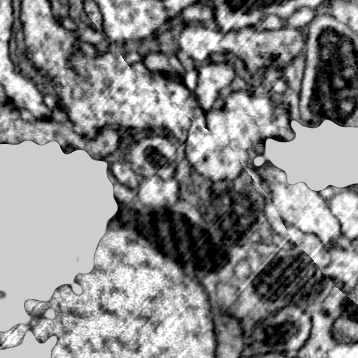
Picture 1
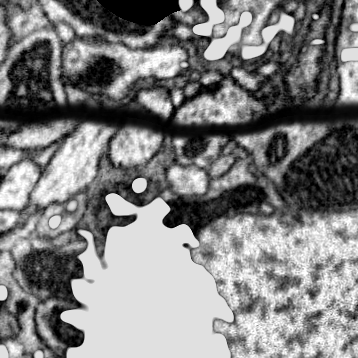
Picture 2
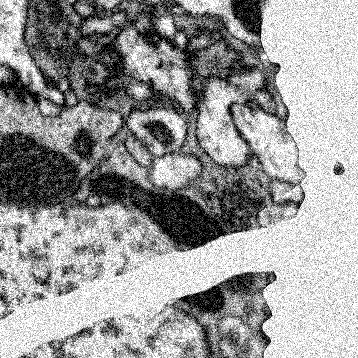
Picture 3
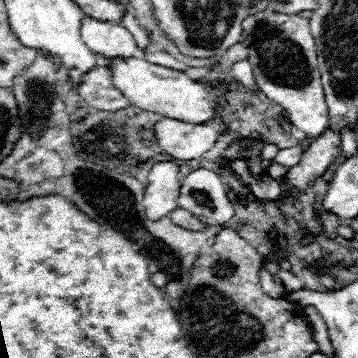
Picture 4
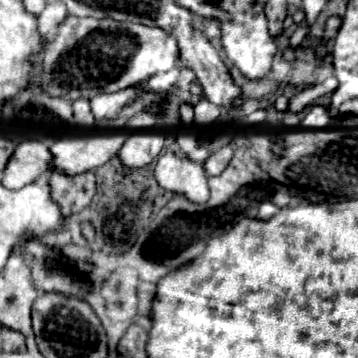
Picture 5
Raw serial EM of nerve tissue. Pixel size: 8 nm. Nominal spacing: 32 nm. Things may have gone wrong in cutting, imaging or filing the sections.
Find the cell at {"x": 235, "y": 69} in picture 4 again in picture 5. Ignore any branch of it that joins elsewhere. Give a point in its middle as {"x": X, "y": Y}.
{"x": 105, "y": 105}

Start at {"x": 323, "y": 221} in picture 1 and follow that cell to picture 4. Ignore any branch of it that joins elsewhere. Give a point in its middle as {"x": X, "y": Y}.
{"x": 155, "y": 88}

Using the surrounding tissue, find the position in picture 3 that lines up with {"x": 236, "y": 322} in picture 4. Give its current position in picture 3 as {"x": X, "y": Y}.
{"x": 30, "y": 156}

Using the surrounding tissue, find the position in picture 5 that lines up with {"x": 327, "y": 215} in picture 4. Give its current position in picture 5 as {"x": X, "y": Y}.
{"x": 263, "y": 71}

